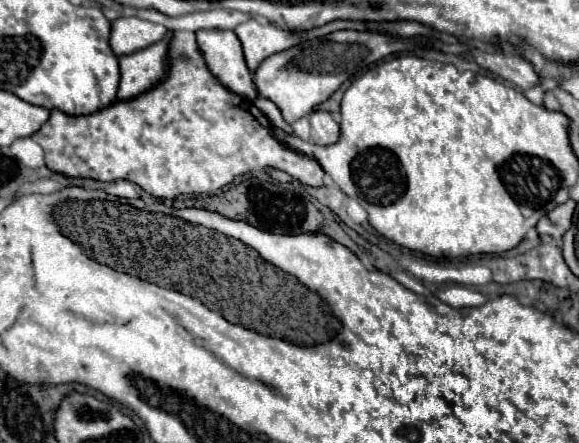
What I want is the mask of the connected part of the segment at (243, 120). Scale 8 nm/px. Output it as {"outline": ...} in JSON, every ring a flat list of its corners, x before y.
{"outline":[[173,31,169,41,167,77,147,93,131,101,117,101,111,107,91,115,71,117,55,109,51,111,49,121,43,123,41,129,31,135,31,139,41,143,45,149,45,165,53,171,65,173,69,177,91,177,99,181,127,179,137,183,153,197,165,199,191,193,213,193,231,183,233,177,263,167,277,167,287,171,291,177,309,187,321,187,325,177,325,171,317,159,285,147,275,137,271,121,247,97,237,95,221,85,221,81,209,71,197,47,195,33,191,31]]}

